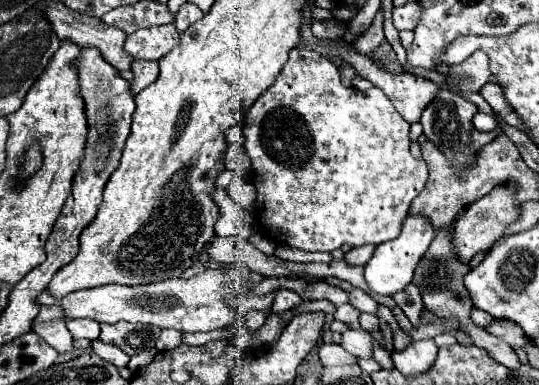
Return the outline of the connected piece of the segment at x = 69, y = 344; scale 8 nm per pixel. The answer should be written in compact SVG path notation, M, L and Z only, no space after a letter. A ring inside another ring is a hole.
M51 320L51 322L37 322L31 328L41 336L49 346L53 346L57 352L73 352L73 338L67 332L67 326L63 320Z

